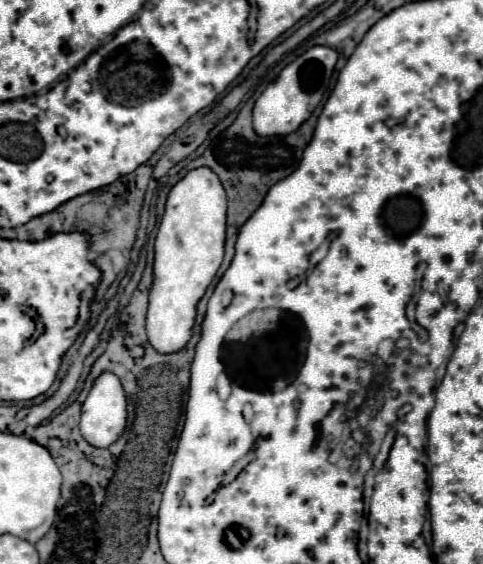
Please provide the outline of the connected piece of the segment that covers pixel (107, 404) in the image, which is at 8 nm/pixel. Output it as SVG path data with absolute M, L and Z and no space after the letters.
M103 373L95 381L91 393L87 395L87 399L83 403L81 435L93 447L109 447L121 437L121 431L125 431L125 423L127 423L125 415L127 415L127 399L125 399L125 393L123 393L119 377L113 375L113 373Z

